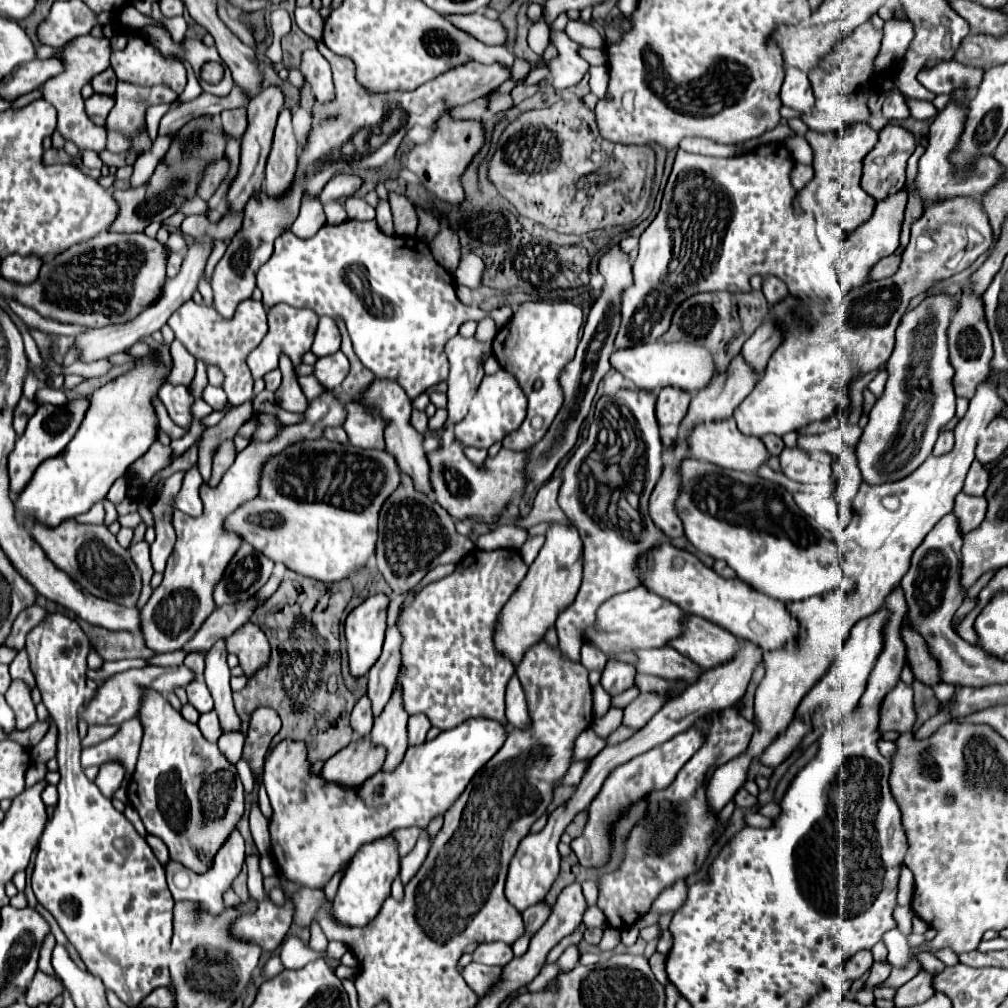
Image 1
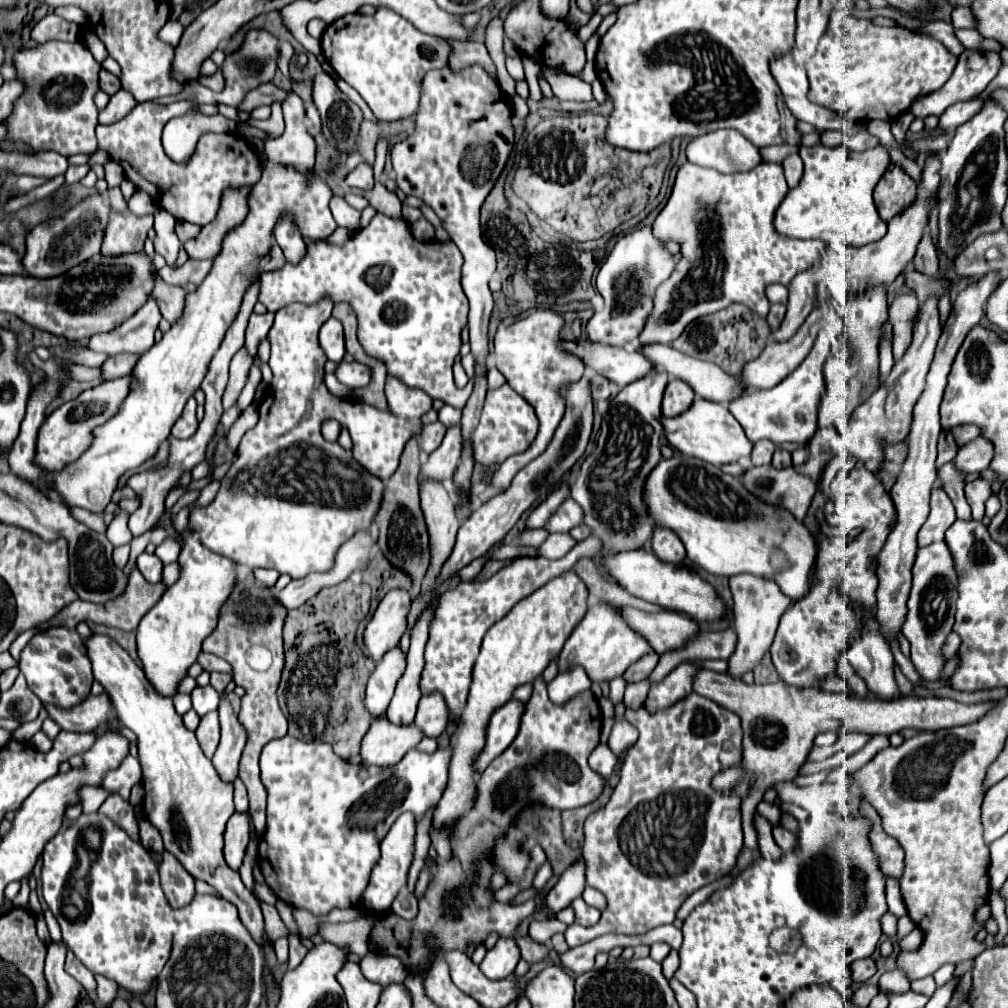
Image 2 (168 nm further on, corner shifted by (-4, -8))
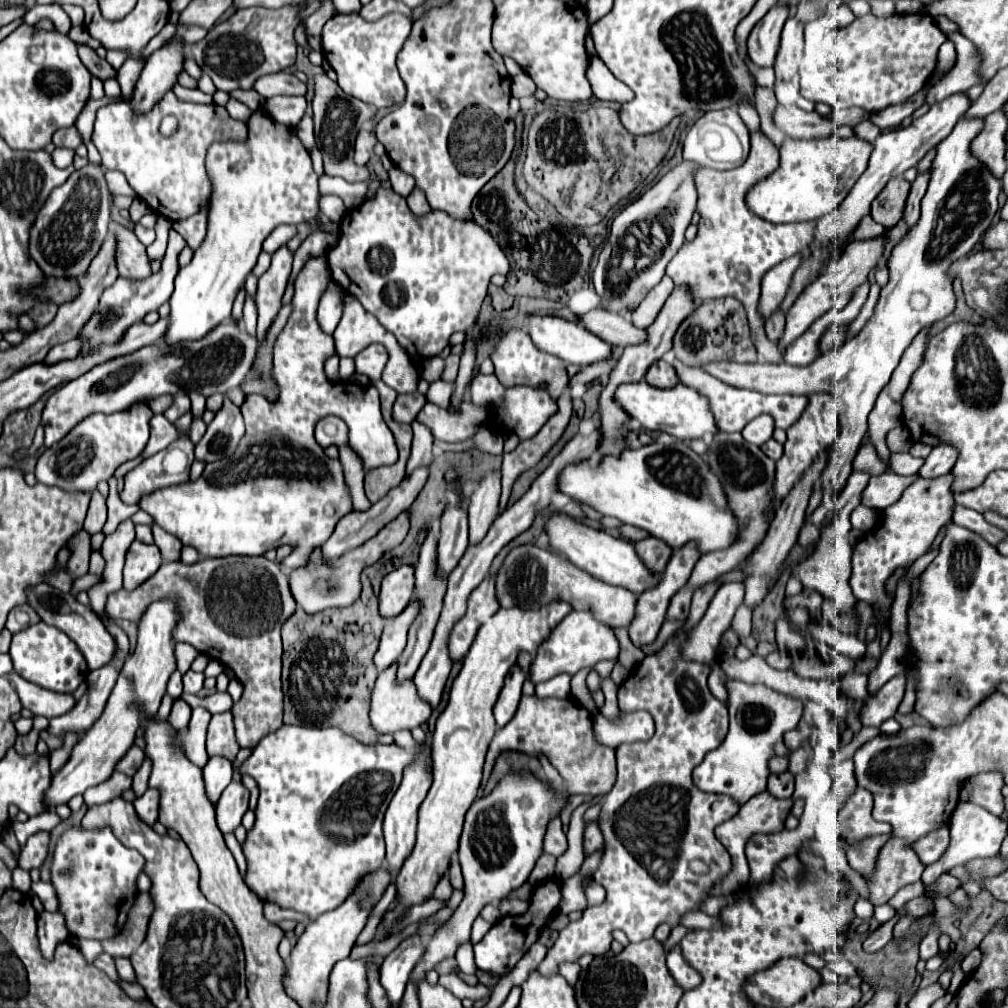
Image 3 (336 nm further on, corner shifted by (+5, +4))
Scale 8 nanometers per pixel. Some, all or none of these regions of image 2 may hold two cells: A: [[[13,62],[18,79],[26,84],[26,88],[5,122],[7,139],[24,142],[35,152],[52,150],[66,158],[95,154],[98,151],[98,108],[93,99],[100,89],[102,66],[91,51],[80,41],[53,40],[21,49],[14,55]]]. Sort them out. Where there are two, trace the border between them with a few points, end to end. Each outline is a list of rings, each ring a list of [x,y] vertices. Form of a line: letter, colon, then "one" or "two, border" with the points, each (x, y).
A: one

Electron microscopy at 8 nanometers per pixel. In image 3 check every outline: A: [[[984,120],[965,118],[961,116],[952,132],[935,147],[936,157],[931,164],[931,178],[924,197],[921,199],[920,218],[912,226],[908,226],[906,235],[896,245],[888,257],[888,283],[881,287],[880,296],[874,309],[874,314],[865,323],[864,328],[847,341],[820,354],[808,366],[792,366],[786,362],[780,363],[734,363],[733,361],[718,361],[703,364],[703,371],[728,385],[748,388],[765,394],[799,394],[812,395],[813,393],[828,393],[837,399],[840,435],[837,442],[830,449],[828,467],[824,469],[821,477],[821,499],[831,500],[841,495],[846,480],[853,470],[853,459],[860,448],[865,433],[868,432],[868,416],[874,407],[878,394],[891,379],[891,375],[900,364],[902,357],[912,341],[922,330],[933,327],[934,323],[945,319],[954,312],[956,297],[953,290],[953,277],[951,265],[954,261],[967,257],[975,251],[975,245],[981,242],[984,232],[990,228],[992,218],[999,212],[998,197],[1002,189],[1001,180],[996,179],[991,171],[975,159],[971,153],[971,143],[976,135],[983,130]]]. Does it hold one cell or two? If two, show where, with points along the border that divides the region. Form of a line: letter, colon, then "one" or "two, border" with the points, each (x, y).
A: one

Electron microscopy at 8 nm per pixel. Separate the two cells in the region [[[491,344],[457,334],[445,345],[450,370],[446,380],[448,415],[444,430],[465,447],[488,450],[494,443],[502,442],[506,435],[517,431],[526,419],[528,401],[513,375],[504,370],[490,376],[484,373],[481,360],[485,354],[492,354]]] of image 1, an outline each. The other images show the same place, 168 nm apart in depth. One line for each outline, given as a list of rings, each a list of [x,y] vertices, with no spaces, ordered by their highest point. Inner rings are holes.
[[[457,334],[445,345],[445,354],[447,354],[450,366],[449,376],[446,380],[448,384],[446,392],[448,398],[446,410],[448,415],[444,423],[444,430],[448,436],[453,434],[456,425],[466,417],[470,402],[479,390],[483,376],[486,376],[481,360],[485,354],[492,354],[491,344],[492,342],[482,343],[474,337],[466,338],[462,334]]]
[[[500,370],[490,376],[483,376],[479,390],[470,402],[466,417],[454,428],[453,439],[465,447],[488,450],[491,445],[502,442],[506,435],[513,434],[526,419],[528,401],[524,391],[513,375]]]

